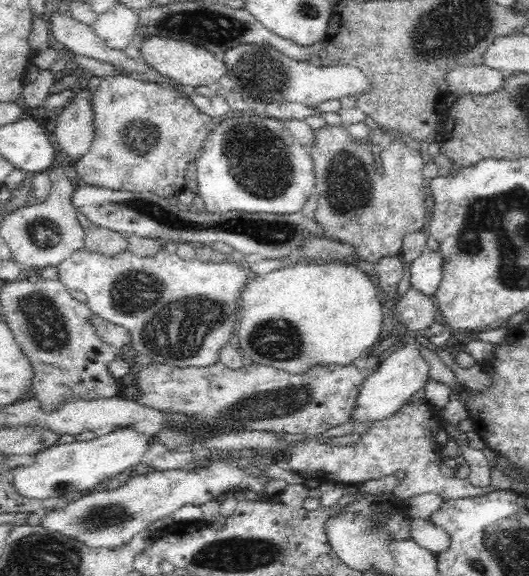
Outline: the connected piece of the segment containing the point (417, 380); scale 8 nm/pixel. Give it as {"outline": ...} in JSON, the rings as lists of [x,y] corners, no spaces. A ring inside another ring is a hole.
{"outline":[[[402,341],[385,361],[380,362],[377,370],[364,380],[357,398],[357,408],[353,412],[353,422],[369,422],[395,414],[419,388],[424,388],[427,378],[430,378],[429,366],[419,353],[418,345]]]}

